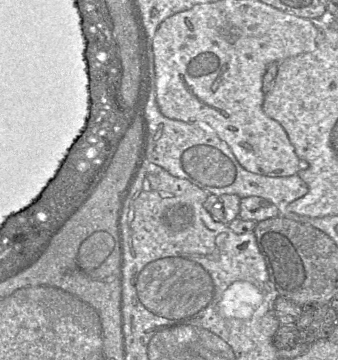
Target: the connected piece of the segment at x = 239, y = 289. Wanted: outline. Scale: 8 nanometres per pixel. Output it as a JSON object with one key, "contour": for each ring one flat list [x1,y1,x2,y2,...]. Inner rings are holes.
{"contour":[[236,281,225,290,218,310,228,319,248,319,261,302,262,295,253,284]]}

